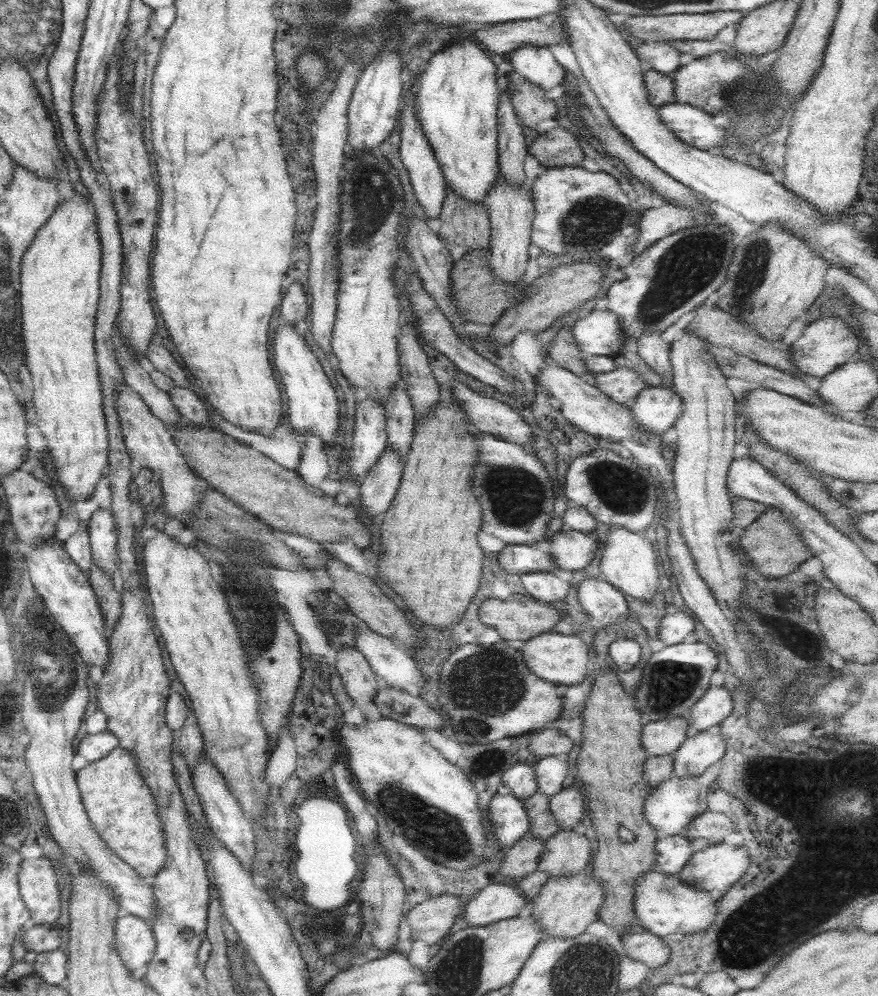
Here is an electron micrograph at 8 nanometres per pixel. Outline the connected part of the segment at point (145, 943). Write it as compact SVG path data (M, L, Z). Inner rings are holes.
M117 916L114 943L117 956L132 978L142 979L156 946L149 923L136 916Z

